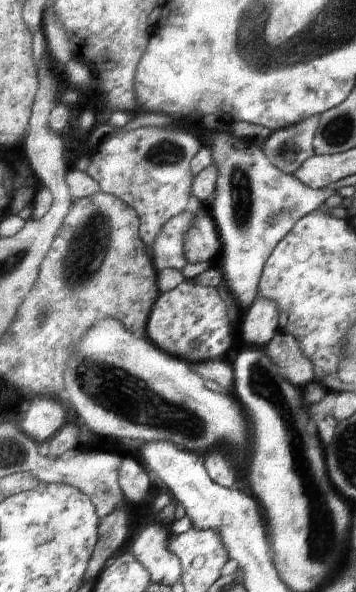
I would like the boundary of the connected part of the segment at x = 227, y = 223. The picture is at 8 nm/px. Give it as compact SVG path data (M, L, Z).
M212 130L211 156L213 166L217 168L217 189L214 201L208 205L210 216L213 218L222 246L219 248L216 264L223 273L224 284L230 289L241 314L253 304L257 298L259 283L274 248L295 228L296 222L304 216L314 213L324 207L325 201L336 194L333 186L326 189L312 189L301 184L291 175L282 173L263 154L260 141L236 138L232 131L219 132Z

